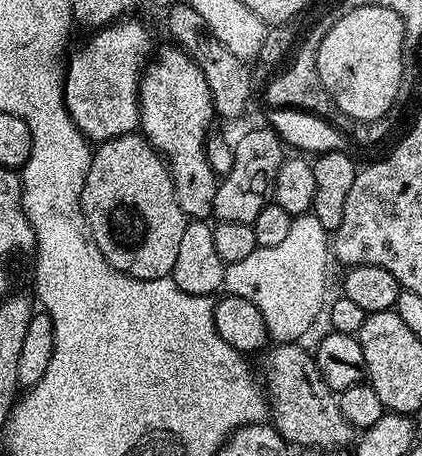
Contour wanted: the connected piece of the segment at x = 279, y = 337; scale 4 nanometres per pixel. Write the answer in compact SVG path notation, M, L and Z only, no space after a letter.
M311 214L295 216L291 222L291 230L285 235L283 242L266 248L257 247L247 258L228 265L227 292L231 295L241 295L248 302L259 308L266 324L268 335L277 342L297 342L301 335L317 320L317 304L324 305L325 271L331 264L331 236Z

